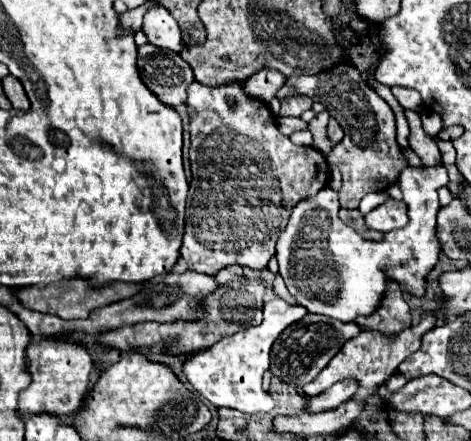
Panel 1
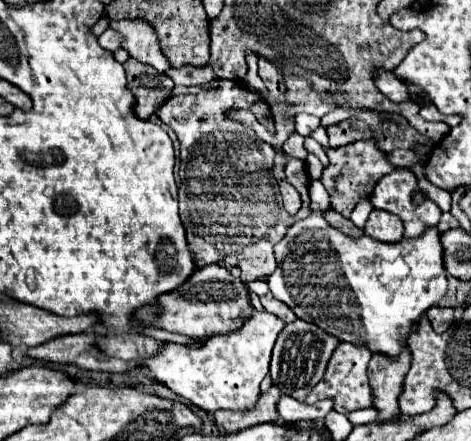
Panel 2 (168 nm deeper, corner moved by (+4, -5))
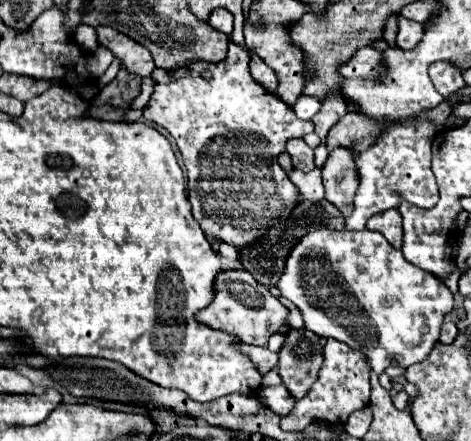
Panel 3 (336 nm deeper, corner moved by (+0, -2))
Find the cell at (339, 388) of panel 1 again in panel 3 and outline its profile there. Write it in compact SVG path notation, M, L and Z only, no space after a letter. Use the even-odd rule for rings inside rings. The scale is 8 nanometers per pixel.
M260 386L260 388L262 390L258 394L266 400L266 404L272 412L276 412L278 416L288 416L292 412L296 400L290 396L290 392L286 392L284 386L272 386L272 388Z

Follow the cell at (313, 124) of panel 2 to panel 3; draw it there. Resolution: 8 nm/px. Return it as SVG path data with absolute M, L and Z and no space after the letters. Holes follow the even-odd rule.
M300 96L300 100L294 104L294 112L302 120L310 120L320 110L320 102L310 96Z

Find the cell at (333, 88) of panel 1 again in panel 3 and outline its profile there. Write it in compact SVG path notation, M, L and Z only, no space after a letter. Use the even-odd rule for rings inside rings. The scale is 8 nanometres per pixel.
M332 148L322 166L322 180L326 188L326 200L332 202L344 216L350 216L360 182L354 148Z

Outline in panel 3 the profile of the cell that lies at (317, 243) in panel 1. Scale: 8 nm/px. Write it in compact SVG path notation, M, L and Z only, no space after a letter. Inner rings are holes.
M324 226L324 228L314 228L314 230L310 230L310 232L290 250L290 254L288 254L288 258L286 258L284 272L282 272L276 288L280 290L280 294L282 294L284 298L288 298L294 306L300 308L302 318L304 318L304 326L308 326L308 328L310 328L312 332L316 332L316 334L322 334L322 336L326 336L326 338L340 340L340 342L348 344L350 348L364 352L364 354L368 356L370 368L372 368L376 374L384 372L384 368L390 366L390 364L408 368L408 366L424 360L424 358L430 354L432 346L438 342L440 326L442 326L442 322L444 322L444 316L452 310L452 302L454 302L452 292L448 290L448 286L446 286L444 282L440 282L438 276L434 276L432 272L426 272L426 270L410 264L410 262L404 258L402 250L396 250L392 244L388 244L388 240L386 240L380 232L370 232L370 230L366 230L366 228L364 228L364 230L352 230L352 232L350 232L350 230L338 232L338 230L330 230L330 228L326 228L326 226Z

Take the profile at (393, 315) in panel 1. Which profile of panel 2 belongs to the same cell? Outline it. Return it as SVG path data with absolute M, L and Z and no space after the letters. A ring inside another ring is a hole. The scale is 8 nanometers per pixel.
M404 349L396 361L384 355L372 355L368 365L368 379L372 383L374 409L378 409L376 421L392 421L400 417L398 397L404 389L404 375L410 367L410 351Z

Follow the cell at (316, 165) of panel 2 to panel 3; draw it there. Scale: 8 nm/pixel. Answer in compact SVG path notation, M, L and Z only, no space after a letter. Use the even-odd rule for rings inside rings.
M314 168L310 172L292 170L288 178L300 188L302 200L322 200L324 198L324 186L320 178L320 168Z

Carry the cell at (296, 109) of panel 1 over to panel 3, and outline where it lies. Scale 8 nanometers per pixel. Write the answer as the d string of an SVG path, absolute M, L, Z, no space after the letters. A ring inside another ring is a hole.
M302 138L288 140L286 152L292 156L292 164L296 170L308 172L314 168L314 148L310 148Z

